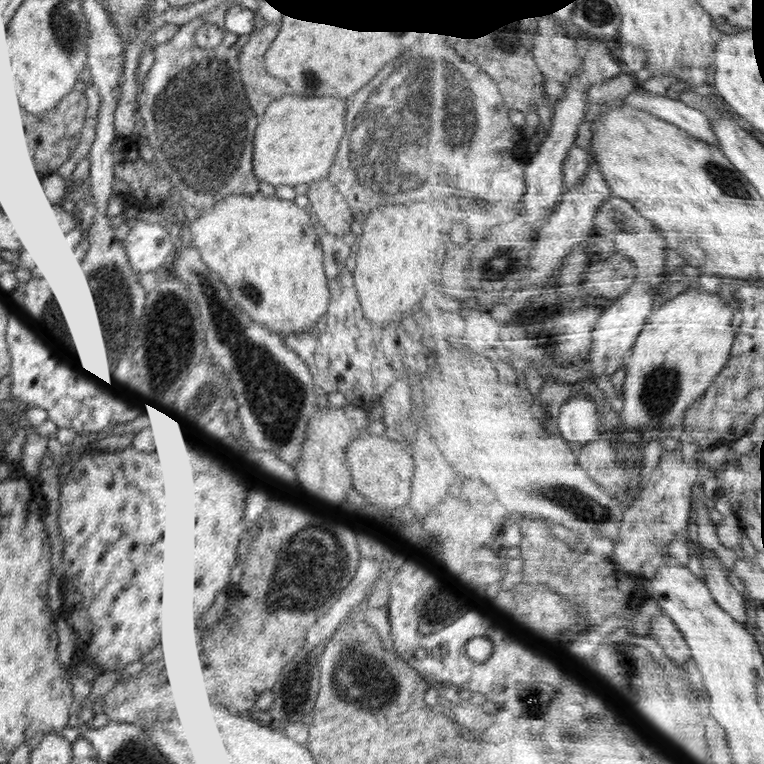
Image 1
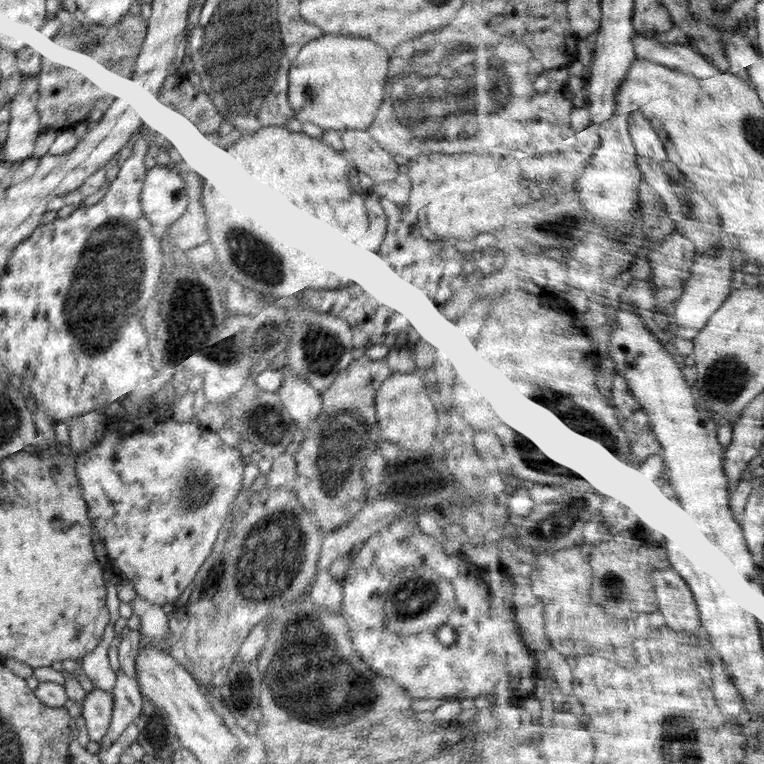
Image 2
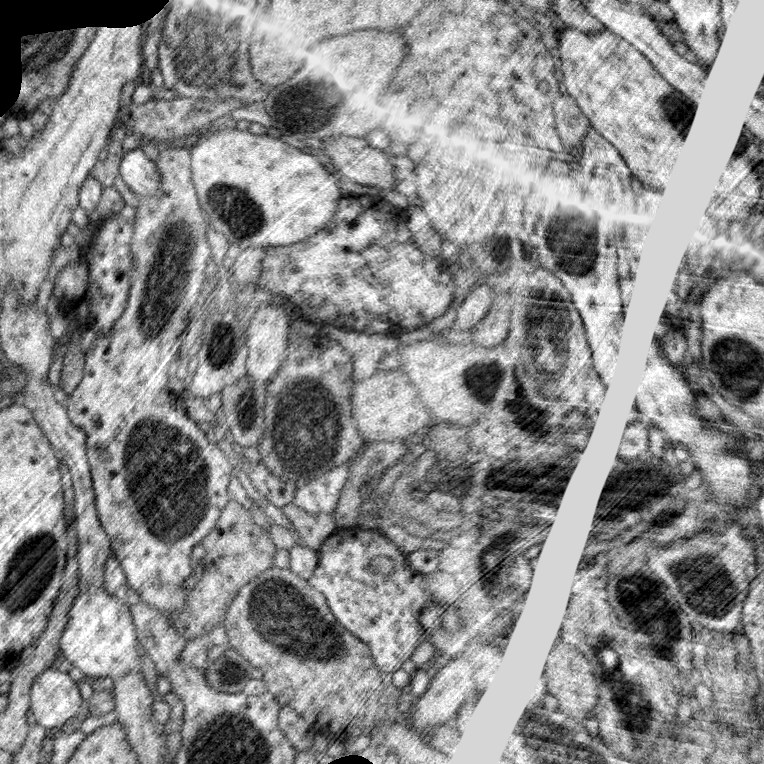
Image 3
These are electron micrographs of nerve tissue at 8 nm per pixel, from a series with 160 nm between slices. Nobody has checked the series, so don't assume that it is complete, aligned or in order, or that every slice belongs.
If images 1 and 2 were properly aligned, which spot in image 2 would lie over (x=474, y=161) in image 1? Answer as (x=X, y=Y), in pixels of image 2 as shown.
(x=525, y=126)

